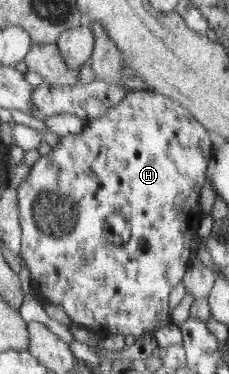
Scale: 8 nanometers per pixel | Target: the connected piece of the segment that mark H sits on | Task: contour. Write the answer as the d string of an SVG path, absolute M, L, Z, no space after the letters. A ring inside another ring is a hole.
M150 89L132 90L121 101L110 107L102 116L86 123L80 134L61 136L60 143L52 152L42 156L31 167L31 173L18 190L18 207L22 226L22 249L20 255L26 259L34 287L41 299L48 299L57 306L61 306L71 321L85 326L98 335L123 335L140 338L142 333L157 331L160 327L170 323L168 319L168 293L170 289L181 281L186 263L196 249L196 229L199 229L200 207L198 207L198 191L205 182L204 171L210 163L210 141L203 124L192 117L191 112L175 100L152 92ZM108 215L120 215L128 227L128 239L120 246L114 246L108 241L104 233L104 221Z

